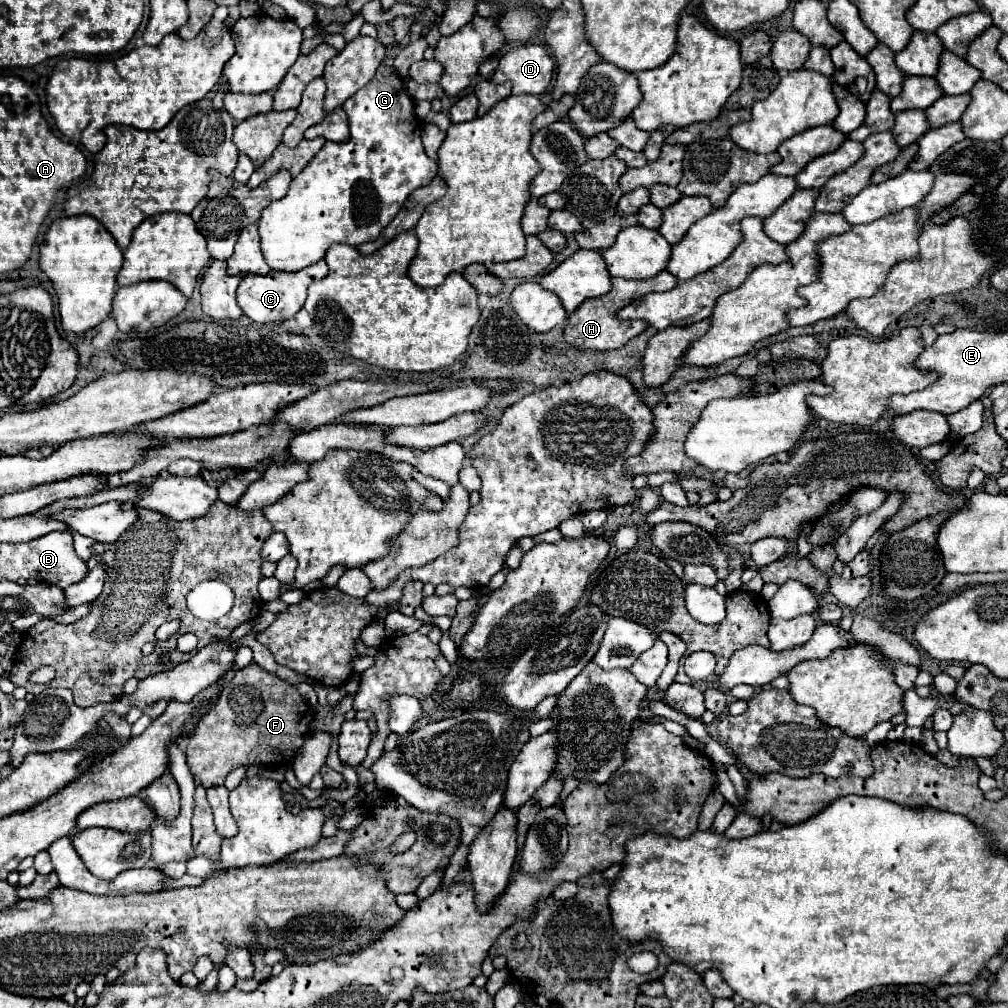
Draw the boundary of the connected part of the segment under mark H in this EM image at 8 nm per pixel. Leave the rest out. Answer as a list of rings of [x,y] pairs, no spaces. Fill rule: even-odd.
[[[663,270],[661,274],[647,278],[647,280],[625,280],[625,278],[611,278],[611,292],[607,296],[599,296],[599,298],[587,298],[575,312],[569,314],[565,330],[563,330],[563,338],[565,342],[577,346],[579,350],[611,350],[611,348],[621,348],[627,340],[631,340],[633,336],[637,336],[639,332],[645,330],[645,322],[641,320],[617,320],[617,310],[623,308],[625,304],[633,302],[635,298],[641,298],[645,294],[651,292],[665,292],[671,290],[677,280]]]

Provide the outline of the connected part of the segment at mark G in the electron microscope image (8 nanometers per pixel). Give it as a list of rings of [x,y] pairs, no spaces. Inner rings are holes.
[[[379,66],[375,76],[361,88],[357,90],[357,94],[353,94],[351,98],[345,100],[343,104],[343,110],[347,112],[349,116],[349,126],[351,126],[351,138],[347,142],[325,142],[323,148],[313,156],[313,160],[305,166],[305,170],[301,170],[301,174],[297,174],[293,180],[291,180],[291,186],[289,186],[289,192],[285,198],[277,200],[277,202],[271,202],[263,212],[261,212],[261,218],[259,218],[259,236],[261,236],[261,252],[263,252],[263,258],[265,262],[269,264],[271,270],[285,270],[285,272],[297,272],[313,262],[319,262],[327,248],[331,244],[349,244],[349,246],[359,246],[363,242],[369,242],[369,240],[375,240],[381,230],[395,218],[395,214],[399,212],[401,204],[405,202],[405,198],[421,188],[421,186],[427,186],[435,176],[437,176],[437,162],[431,160],[425,150],[423,150],[423,144],[421,144],[421,132],[423,132],[423,122],[417,118],[415,114],[415,102],[413,98],[407,94],[407,88],[405,88],[405,82],[399,78],[399,74],[395,74],[395,70],[391,66]]]

